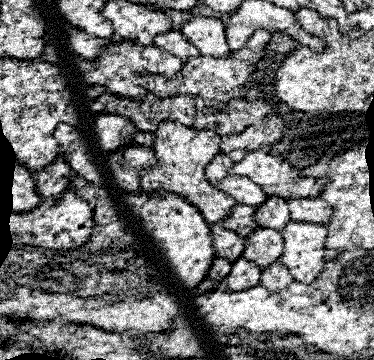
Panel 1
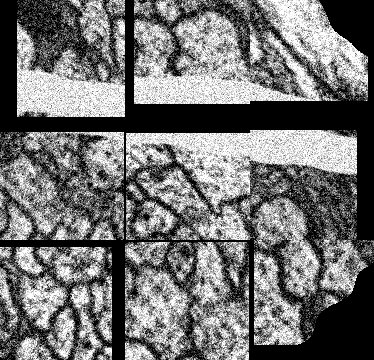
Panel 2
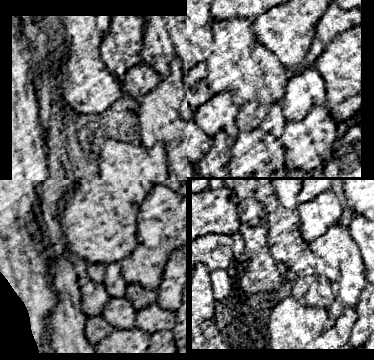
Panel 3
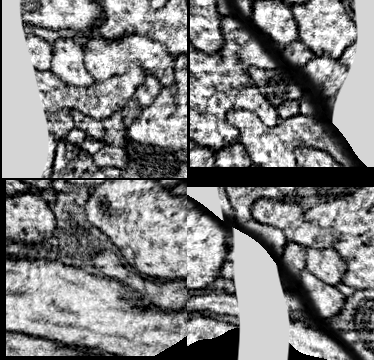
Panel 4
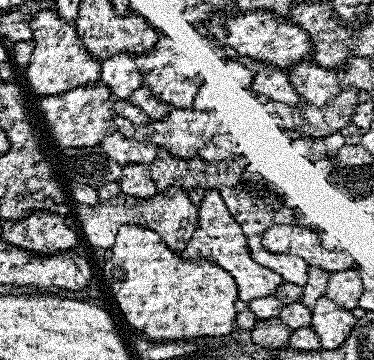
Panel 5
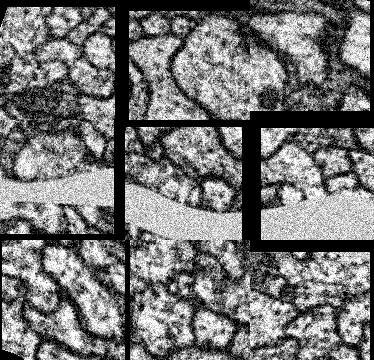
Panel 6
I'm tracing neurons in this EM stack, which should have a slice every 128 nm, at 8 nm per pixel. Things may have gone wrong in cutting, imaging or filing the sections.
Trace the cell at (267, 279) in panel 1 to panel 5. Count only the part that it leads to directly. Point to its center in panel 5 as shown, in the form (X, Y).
(305, 339)

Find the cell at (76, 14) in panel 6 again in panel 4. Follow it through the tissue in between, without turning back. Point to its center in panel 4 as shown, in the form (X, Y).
(326, 265)

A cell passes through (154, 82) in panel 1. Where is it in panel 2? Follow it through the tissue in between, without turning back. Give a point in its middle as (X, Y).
(40, 197)

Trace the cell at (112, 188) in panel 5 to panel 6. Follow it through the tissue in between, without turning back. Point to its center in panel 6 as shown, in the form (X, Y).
(267, 192)

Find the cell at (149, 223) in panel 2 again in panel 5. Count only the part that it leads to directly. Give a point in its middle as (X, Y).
(137, 182)

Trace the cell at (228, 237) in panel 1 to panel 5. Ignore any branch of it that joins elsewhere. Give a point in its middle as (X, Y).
(269, 308)

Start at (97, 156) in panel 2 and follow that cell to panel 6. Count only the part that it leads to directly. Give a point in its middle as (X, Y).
(171, 110)

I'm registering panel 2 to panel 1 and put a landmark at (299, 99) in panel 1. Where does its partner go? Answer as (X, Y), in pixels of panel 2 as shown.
(26, 61)

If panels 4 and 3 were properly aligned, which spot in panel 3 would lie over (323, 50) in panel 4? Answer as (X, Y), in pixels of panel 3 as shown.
(281, 157)

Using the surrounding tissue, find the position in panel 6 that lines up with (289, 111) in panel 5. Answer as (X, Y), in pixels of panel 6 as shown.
(81, 216)

